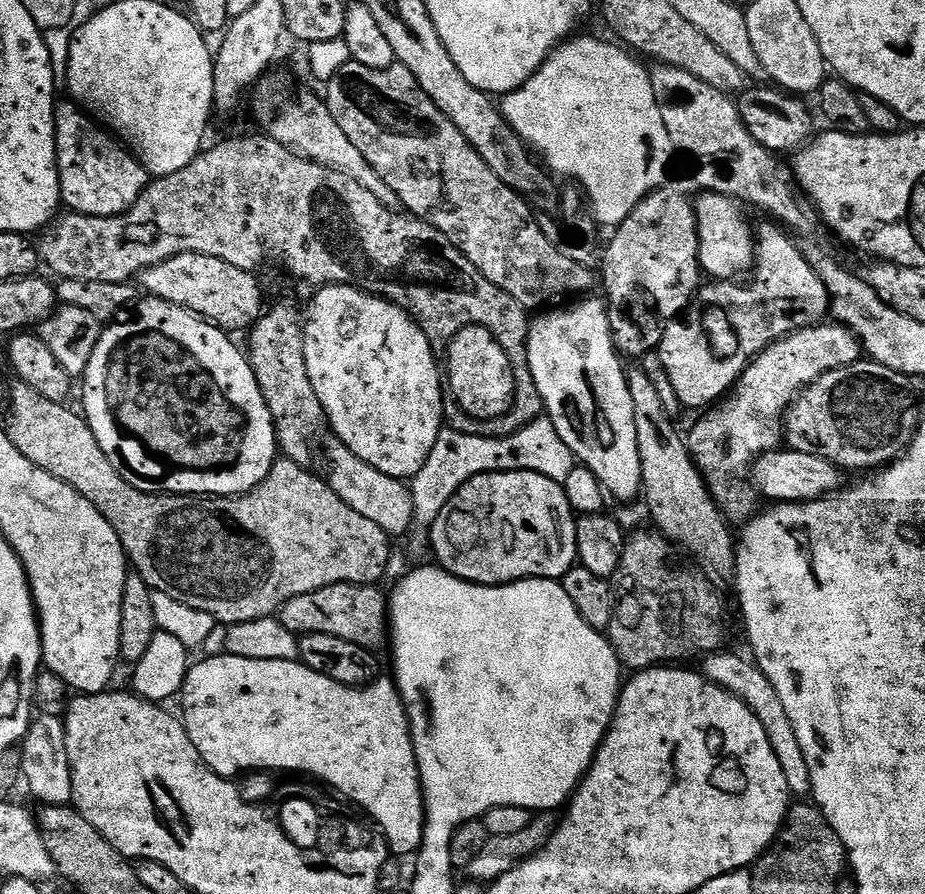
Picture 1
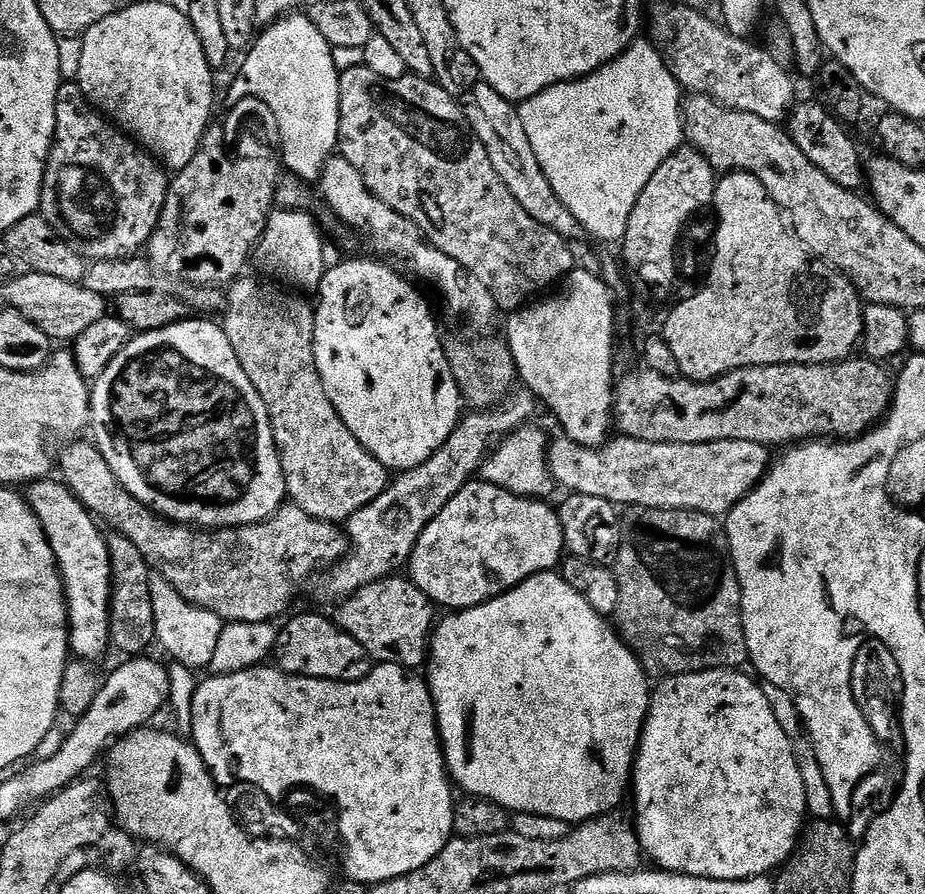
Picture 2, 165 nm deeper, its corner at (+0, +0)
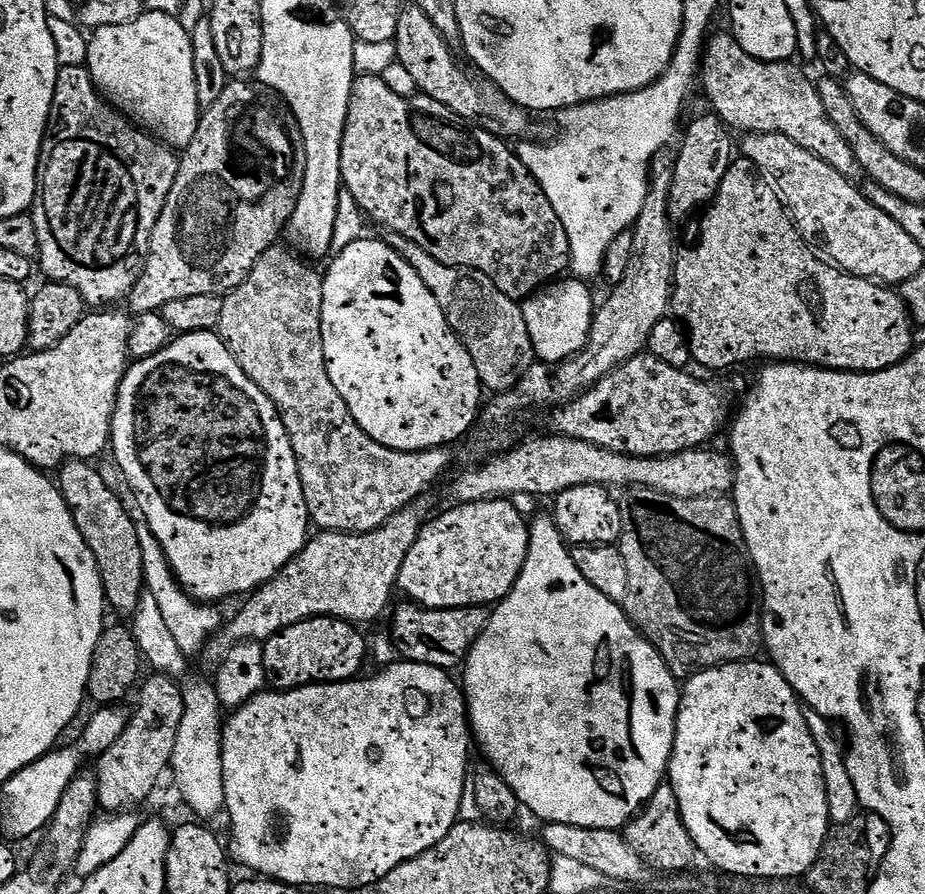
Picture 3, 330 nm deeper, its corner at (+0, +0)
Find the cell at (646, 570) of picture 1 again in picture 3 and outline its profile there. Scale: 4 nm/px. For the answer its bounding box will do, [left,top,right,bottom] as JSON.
[618,488,764,678]

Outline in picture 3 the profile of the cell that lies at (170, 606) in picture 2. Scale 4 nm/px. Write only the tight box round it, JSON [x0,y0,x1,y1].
[129,507,224,656]

